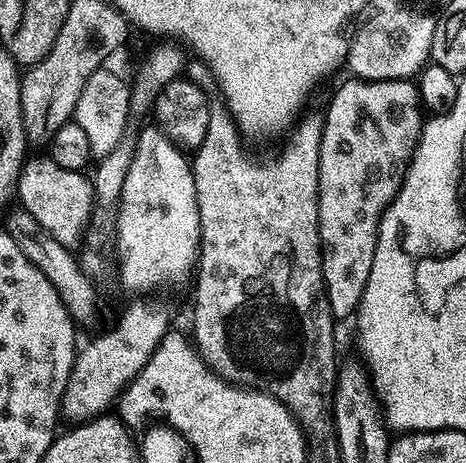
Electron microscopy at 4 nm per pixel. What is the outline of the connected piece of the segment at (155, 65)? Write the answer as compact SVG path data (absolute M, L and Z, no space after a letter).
M158 43L154 49L150 50L142 63L139 65L134 79L130 81L129 88L129 111L127 127L123 131L120 141L112 151L104 157L99 158L95 162L94 170L96 174L91 174L90 180L94 186L94 197L104 209L113 208L114 202L119 198L120 188L124 182L124 176L130 171L130 163L136 154L136 140L139 137L139 130L134 123L138 122L140 118L151 114L157 95L160 94L166 85L172 81L177 80L181 76L182 69L182 53L179 46L172 43Z

